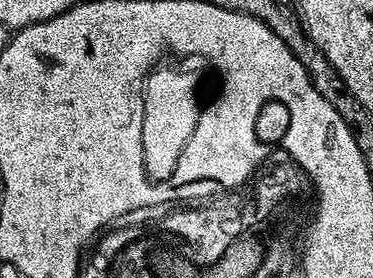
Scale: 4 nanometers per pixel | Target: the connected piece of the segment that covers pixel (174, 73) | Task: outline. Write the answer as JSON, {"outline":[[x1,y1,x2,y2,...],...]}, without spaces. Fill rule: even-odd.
{"outline":[[159,66,159,74,150,73,145,77,141,119,145,170,152,180,168,180,201,119,199,88,195,85,194,74,177,66,167,66,167,74,163,74,163,66]]}

